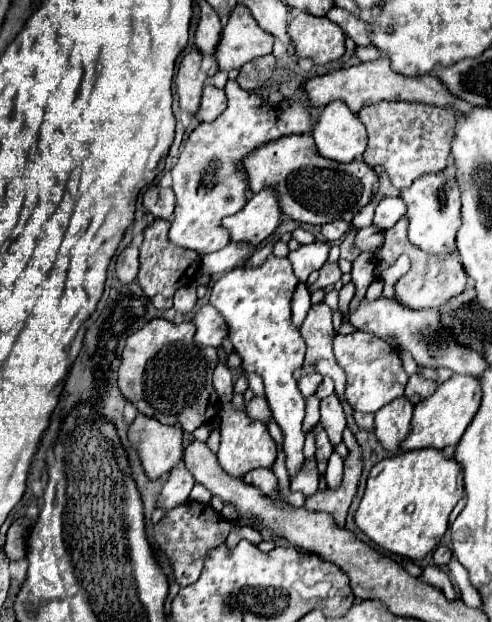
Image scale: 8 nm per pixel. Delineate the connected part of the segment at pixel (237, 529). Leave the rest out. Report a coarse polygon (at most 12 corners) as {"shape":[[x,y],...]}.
{"shape":[[236,524],[230,530],[226,546],[236,546],[240,540],[252,544],[262,542],[256,528]]}

